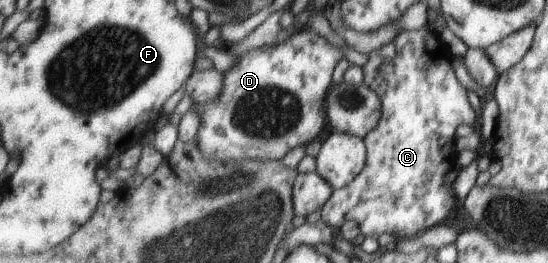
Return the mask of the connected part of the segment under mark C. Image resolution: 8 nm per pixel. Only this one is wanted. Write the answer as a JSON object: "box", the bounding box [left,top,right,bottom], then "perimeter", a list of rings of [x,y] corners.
{"box":[323,25,478,239],"perimeter":[[[428,25],[419,30],[405,31],[399,34],[393,42],[390,42],[382,49],[376,50],[371,54],[369,62],[363,67],[365,70],[364,82],[370,87],[373,87],[373,90],[376,90],[381,95],[384,102],[384,115],[382,116],[380,125],[365,138],[368,144],[368,166],[365,167],[365,170],[357,177],[357,180],[354,180],[348,187],[335,189],[333,196],[326,202],[323,208],[323,219],[337,232],[347,220],[355,220],[362,234],[366,237],[371,236],[378,238],[379,236],[383,236],[383,234],[387,234],[387,232],[394,232],[397,233],[398,239],[401,237],[413,238],[415,235],[421,235],[430,228],[441,224],[441,222],[451,214],[451,210],[455,208],[457,198],[455,198],[455,192],[453,192],[454,189],[452,186],[447,187],[447,184],[445,184],[445,178],[447,178],[447,173],[450,168],[457,164],[457,155],[459,153],[455,149],[455,143],[459,126],[461,126],[461,124],[473,125],[475,118],[478,118],[478,114],[475,114],[473,106],[469,104],[465,86],[459,82],[459,78],[457,78],[457,74],[455,74],[455,68],[453,68],[453,62],[451,62],[452,56],[449,46],[443,42],[439,34],[429,30]]]}

